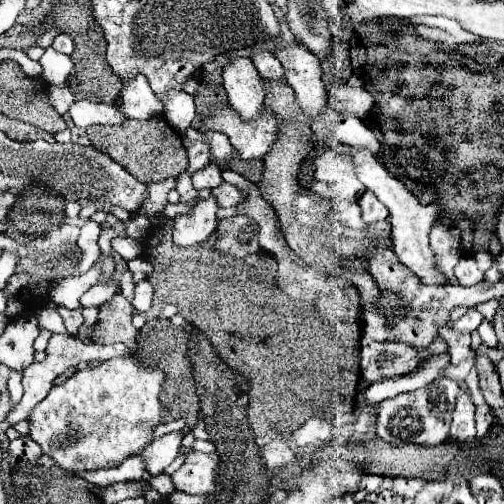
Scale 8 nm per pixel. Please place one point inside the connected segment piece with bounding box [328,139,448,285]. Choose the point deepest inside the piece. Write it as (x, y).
(411, 222)

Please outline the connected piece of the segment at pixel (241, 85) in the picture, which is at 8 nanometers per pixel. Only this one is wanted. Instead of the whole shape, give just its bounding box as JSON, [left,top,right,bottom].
[222,59,268,121]

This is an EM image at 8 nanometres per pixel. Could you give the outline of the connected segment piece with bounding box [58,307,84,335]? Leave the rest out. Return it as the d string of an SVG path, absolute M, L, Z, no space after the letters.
M58 307L58 311L60 311L60 315L64 317L66 331L68 331L70 335L74 335L74 333L76 333L76 329L78 329L78 327L84 323L80 309L74 309L74 311L70 311L70 309L64 309L64 307Z

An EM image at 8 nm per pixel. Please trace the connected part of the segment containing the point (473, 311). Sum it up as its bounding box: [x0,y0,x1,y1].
[454,307,484,331]

